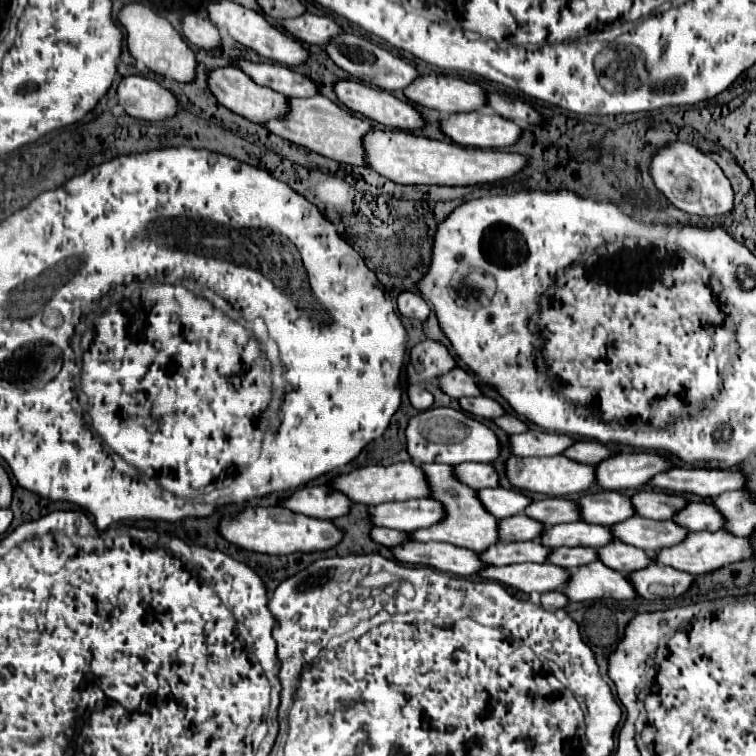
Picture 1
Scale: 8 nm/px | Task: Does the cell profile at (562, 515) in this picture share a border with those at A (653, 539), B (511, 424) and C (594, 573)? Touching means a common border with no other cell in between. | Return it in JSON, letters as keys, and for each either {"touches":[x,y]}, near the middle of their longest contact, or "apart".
{"A":"apart","B":"apart","C":"apart"}

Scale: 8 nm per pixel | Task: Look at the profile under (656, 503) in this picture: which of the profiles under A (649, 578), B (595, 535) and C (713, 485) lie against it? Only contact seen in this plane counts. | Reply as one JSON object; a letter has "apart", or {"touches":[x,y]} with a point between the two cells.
{"A":"apart","B":"apart","C":{"touches":[673,492]}}

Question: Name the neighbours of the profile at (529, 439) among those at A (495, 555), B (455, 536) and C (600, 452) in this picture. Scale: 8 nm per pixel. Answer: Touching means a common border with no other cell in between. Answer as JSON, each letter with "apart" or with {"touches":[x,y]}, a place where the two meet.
{"A":"apart","B":"apart","C":{"touches":[570,446]}}

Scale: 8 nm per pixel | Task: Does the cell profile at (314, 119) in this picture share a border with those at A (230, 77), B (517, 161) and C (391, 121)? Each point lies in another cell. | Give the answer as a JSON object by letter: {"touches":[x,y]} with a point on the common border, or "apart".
{"A":{"touches":[283,117]},"B":{"touches":[364,144]},"C":{"touches":[355,112]}}

